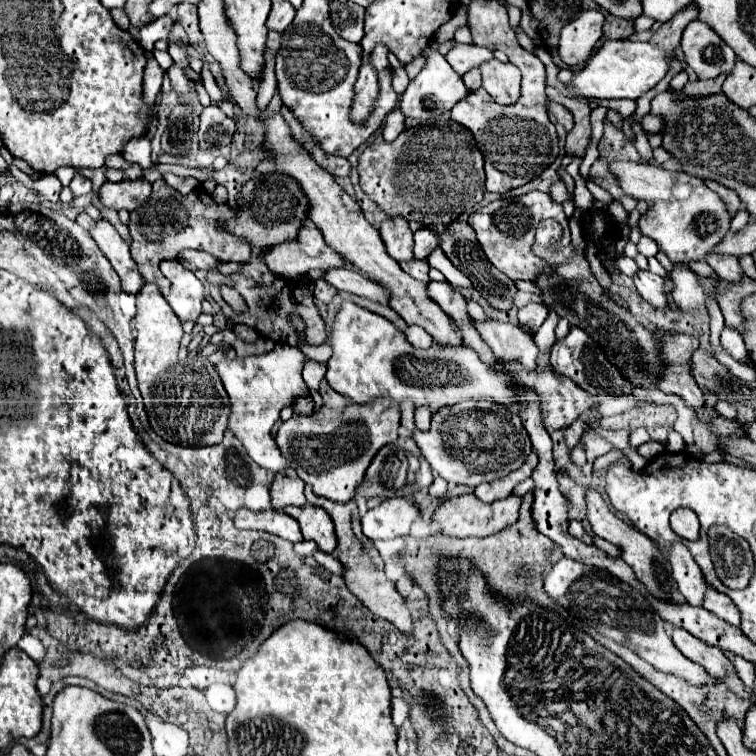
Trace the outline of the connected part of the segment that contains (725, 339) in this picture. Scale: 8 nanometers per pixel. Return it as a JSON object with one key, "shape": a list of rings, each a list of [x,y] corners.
{"shape":[[[724,326],[722,330],[722,336],[720,336],[720,342],[722,346],[732,354],[734,360],[744,360],[746,358],[746,348],[742,344],[742,338],[738,334],[738,330],[730,328],[730,326]]]}

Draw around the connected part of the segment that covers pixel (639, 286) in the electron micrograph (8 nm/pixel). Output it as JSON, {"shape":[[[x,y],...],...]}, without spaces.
{"shape":[[[642,270],[642,272],[636,272],[634,274],[634,286],[636,290],[640,292],[640,296],[648,302],[652,302],[654,306],[658,308],[666,308],[668,306],[668,300],[664,296],[664,290],[662,290],[662,284],[664,284],[664,278],[648,272],[648,270]]]}

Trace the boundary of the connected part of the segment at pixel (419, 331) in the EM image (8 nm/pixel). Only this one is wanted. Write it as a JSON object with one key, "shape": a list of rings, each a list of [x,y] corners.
{"shape":[[[408,326],[404,330],[404,334],[406,334],[406,340],[410,340],[410,344],[414,348],[430,348],[432,342],[434,342],[432,336],[424,328],[420,328],[420,326]]]}

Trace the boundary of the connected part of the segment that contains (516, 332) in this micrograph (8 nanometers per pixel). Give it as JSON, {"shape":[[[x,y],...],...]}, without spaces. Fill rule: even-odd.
{"shape":[[[472,320],[472,326],[478,330],[482,340],[492,348],[492,352],[500,360],[520,360],[524,368],[536,366],[538,348],[524,328],[504,324],[498,320],[486,320],[486,322]]]}

